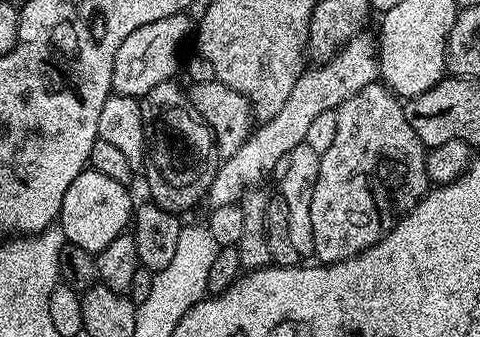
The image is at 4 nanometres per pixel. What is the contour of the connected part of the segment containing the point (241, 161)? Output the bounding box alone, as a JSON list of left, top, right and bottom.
[206,33,380,208]

